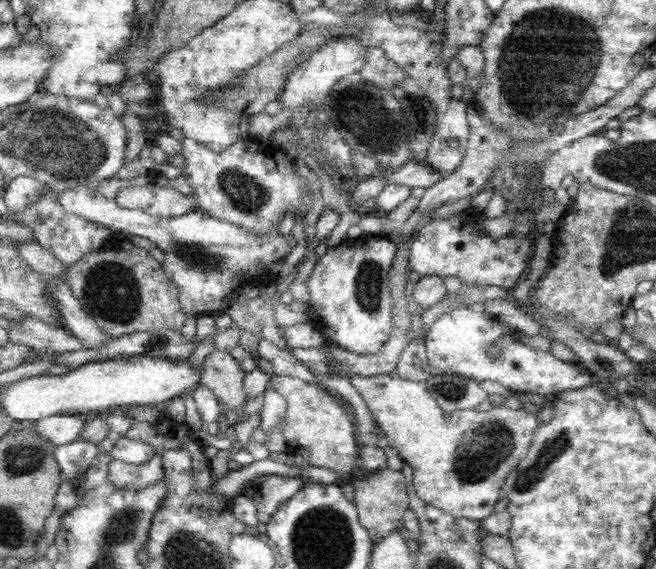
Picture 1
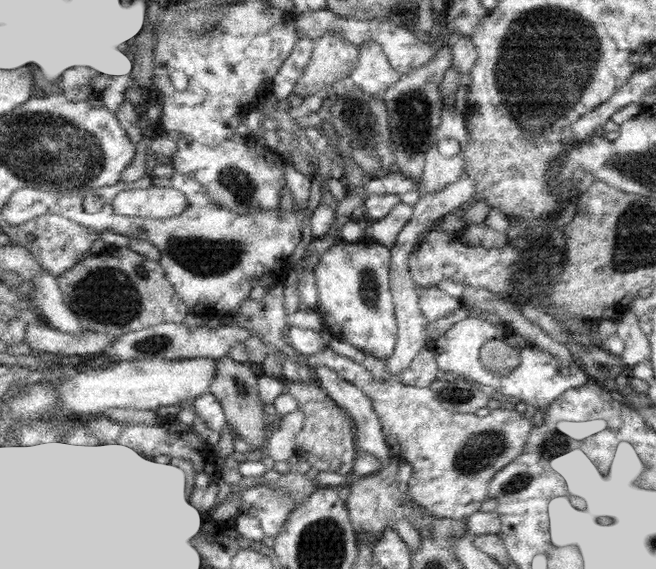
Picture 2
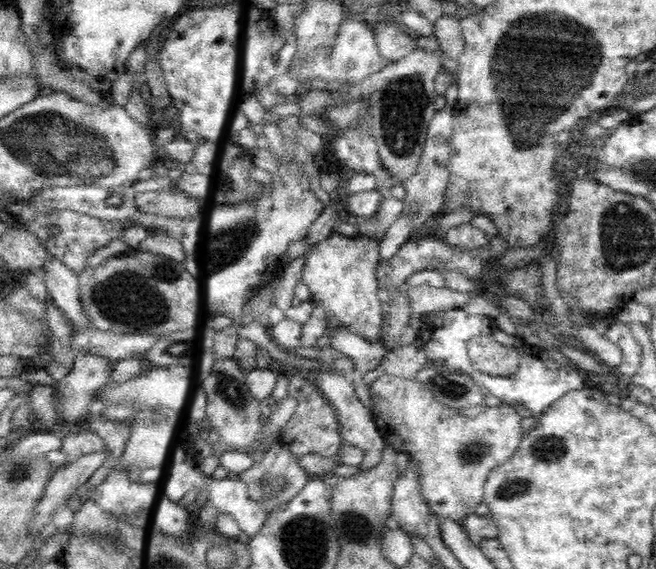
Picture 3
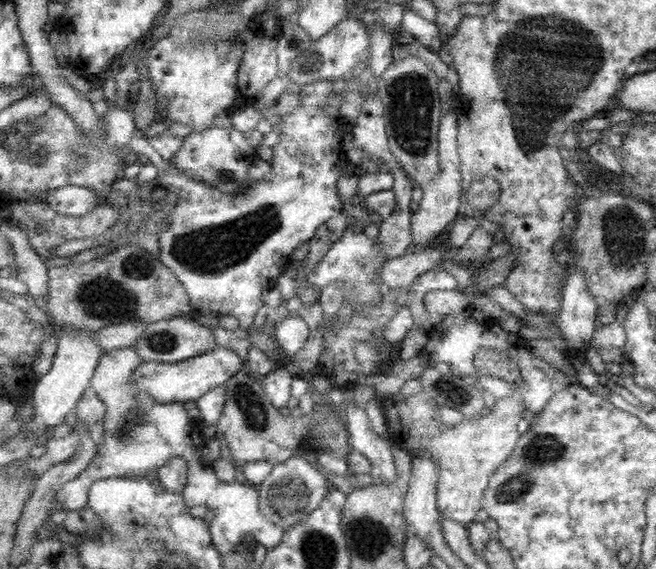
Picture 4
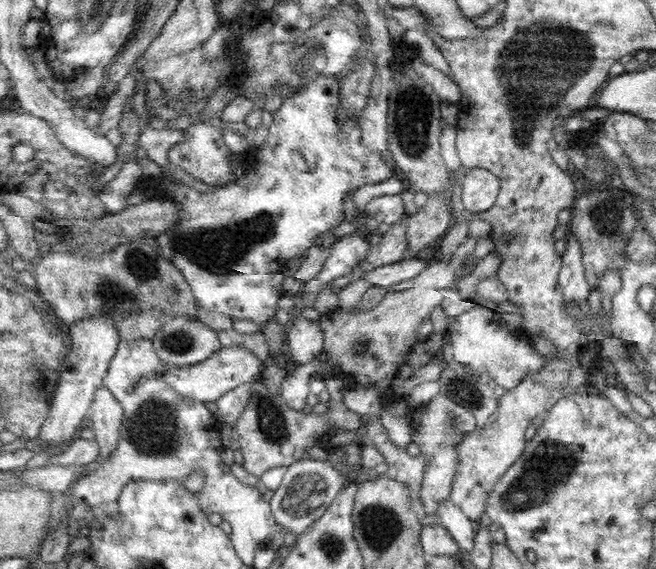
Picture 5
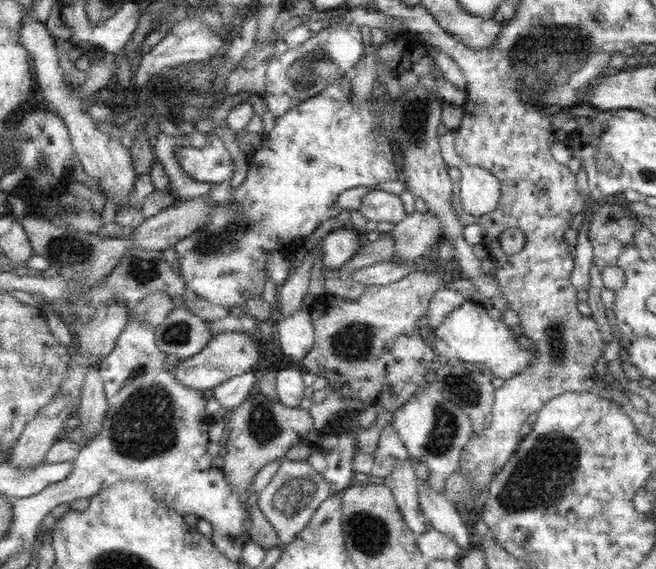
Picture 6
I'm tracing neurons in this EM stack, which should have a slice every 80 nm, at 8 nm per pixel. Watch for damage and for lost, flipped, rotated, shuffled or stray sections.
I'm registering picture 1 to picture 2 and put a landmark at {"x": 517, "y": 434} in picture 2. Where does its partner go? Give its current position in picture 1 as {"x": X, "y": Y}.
{"x": 517, "y": 433}

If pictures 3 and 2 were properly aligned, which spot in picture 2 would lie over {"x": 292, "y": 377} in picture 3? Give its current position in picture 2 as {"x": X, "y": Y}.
{"x": 304, "y": 385}

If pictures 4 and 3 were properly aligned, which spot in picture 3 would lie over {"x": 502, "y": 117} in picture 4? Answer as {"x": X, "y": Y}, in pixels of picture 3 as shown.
{"x": 497, "y": 117}

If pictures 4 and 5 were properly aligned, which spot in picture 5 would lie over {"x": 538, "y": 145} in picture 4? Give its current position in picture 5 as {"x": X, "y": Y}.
{"x": 531, "y": 143}

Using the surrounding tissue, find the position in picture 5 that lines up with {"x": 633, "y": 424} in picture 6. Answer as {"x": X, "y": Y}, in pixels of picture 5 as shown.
{"x": 635, "y": 432}

